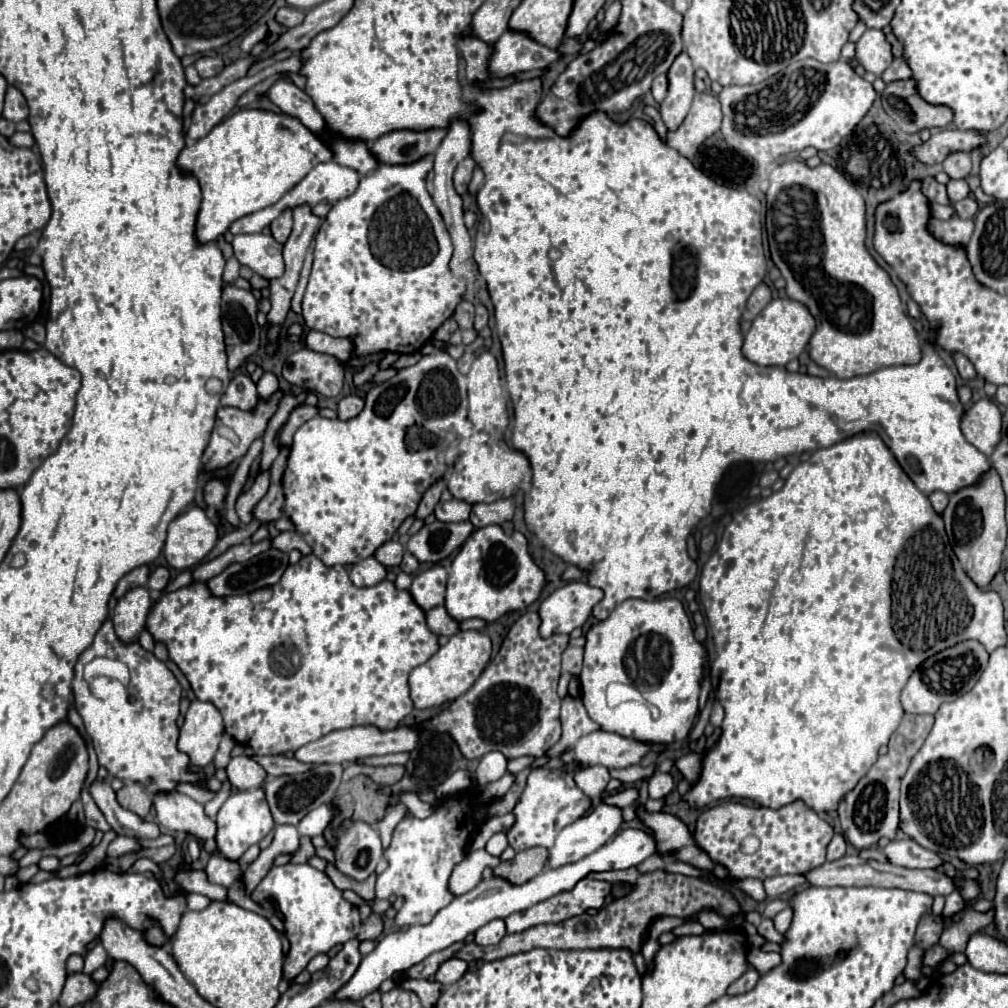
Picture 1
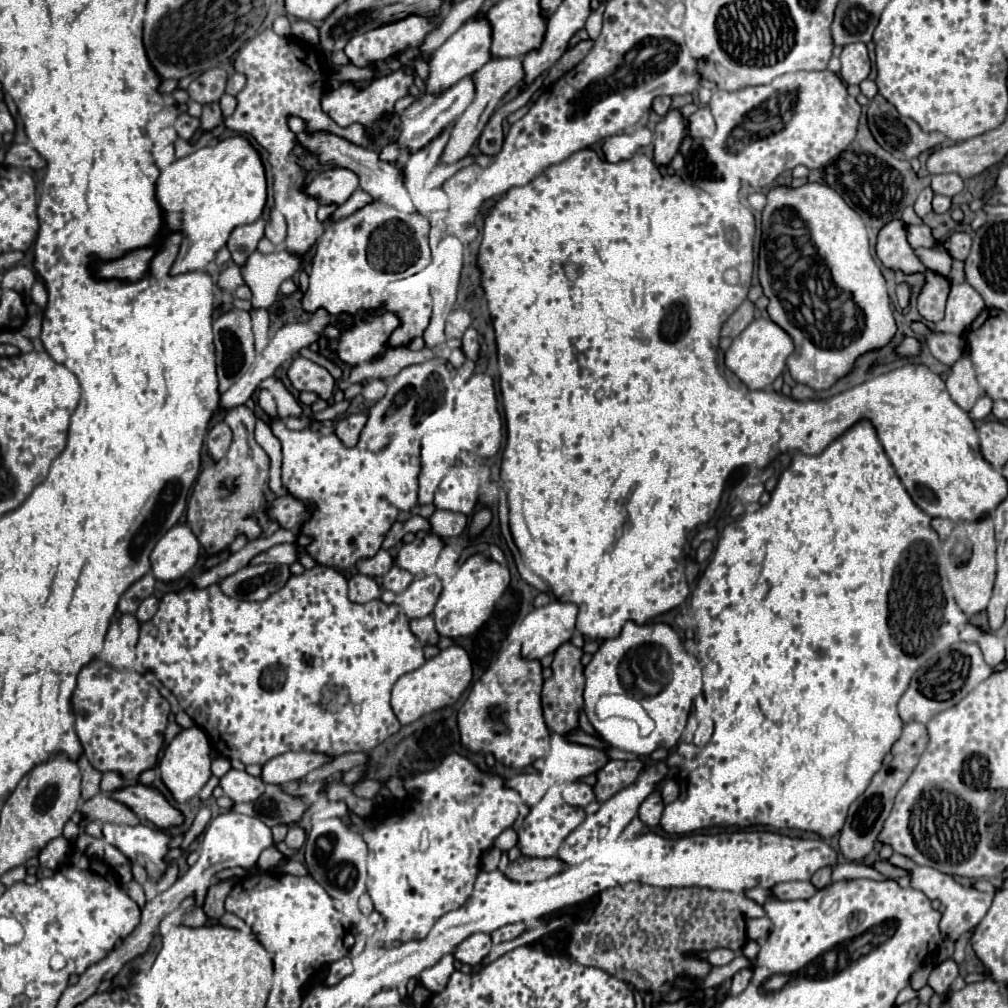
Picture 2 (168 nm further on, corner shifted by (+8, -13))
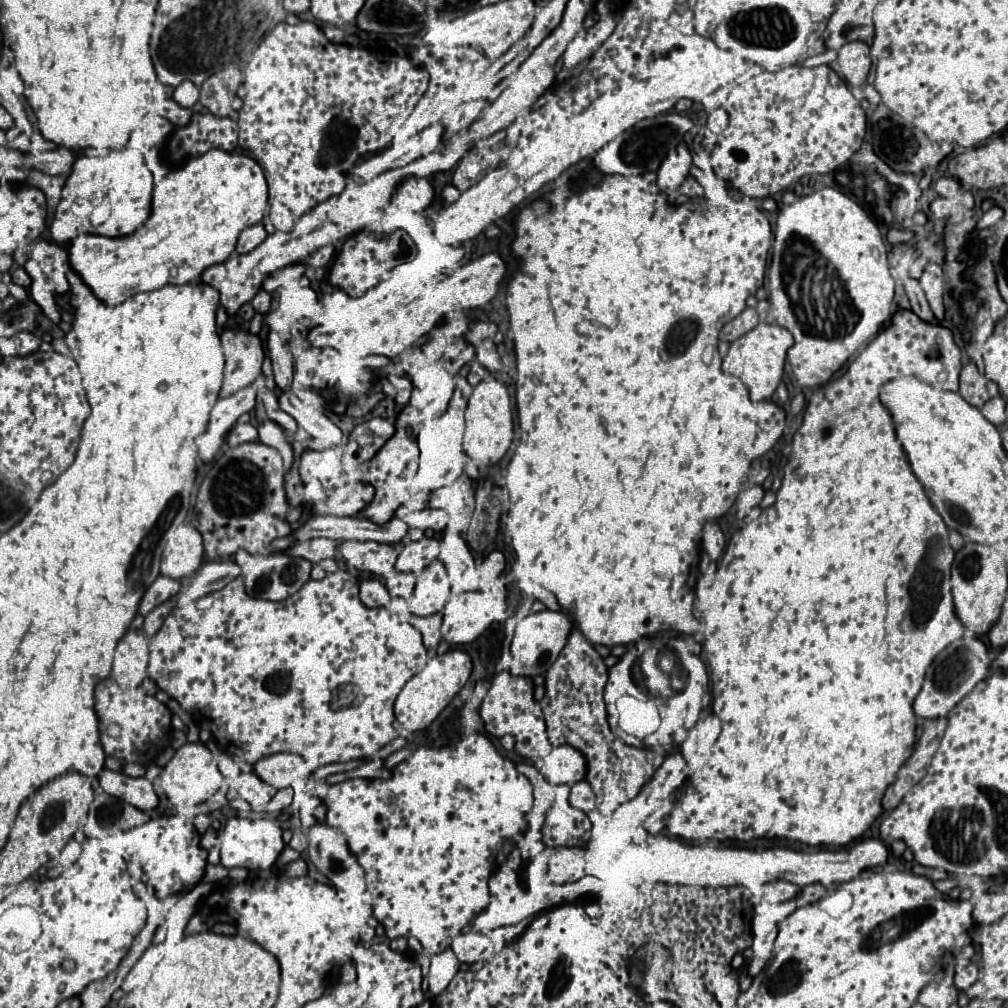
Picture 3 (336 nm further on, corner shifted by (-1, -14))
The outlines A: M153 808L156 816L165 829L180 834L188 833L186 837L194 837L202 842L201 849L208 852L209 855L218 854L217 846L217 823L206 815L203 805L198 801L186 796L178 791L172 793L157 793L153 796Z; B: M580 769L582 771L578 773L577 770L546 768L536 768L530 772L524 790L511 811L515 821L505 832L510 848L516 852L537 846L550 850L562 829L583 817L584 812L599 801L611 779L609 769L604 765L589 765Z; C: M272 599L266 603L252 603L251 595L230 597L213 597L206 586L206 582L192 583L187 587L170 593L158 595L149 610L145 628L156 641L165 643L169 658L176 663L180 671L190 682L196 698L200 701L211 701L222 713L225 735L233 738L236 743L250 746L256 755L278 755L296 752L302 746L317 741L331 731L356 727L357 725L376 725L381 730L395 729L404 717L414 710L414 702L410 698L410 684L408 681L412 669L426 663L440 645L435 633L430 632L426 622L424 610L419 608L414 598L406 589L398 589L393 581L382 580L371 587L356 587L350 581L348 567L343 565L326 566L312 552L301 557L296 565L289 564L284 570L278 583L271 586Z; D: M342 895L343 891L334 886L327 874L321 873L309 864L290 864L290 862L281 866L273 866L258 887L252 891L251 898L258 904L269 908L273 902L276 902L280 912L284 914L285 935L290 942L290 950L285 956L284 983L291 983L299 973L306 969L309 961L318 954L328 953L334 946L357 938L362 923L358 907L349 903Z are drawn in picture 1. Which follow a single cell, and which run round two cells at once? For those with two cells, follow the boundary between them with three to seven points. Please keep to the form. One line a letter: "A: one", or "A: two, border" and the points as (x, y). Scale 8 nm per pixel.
A: one
B: two, border (574, 771), (572, 774), (573, 781), (594, 802)
C: one
D: one

